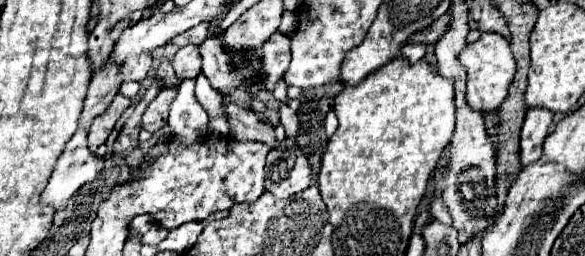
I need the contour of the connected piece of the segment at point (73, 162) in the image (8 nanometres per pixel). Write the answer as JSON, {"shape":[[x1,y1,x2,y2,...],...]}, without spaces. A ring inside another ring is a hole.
{"shape":[[78,129,66,143,52,177,42,193,42,203,54,209,66,205,66,201,84,185,96,179,102,169,102,161,88,149,88,129]]}

